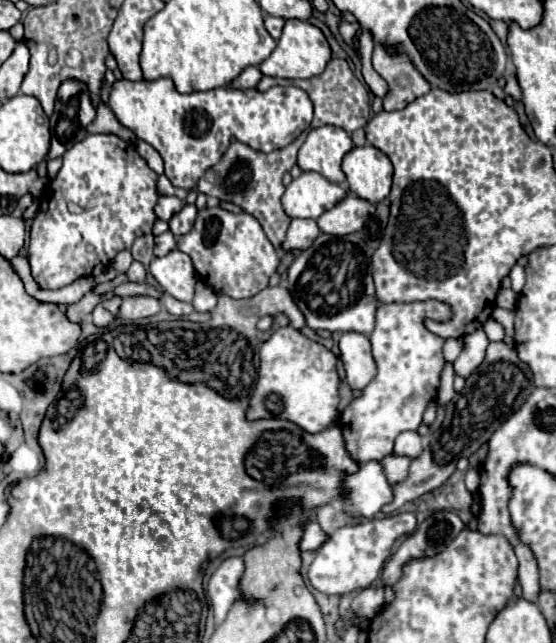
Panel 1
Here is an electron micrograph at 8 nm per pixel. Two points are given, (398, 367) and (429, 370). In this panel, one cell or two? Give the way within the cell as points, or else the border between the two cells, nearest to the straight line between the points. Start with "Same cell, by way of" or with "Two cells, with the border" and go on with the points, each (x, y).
Same cell, by way of (424, 377)

